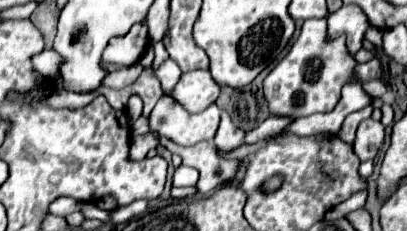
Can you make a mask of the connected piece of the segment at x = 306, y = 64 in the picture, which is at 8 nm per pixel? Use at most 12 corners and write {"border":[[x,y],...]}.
{"border":[[326,18],[306,20],[264,78],[270,114],[310,116],[338,104],[356,60]]}

